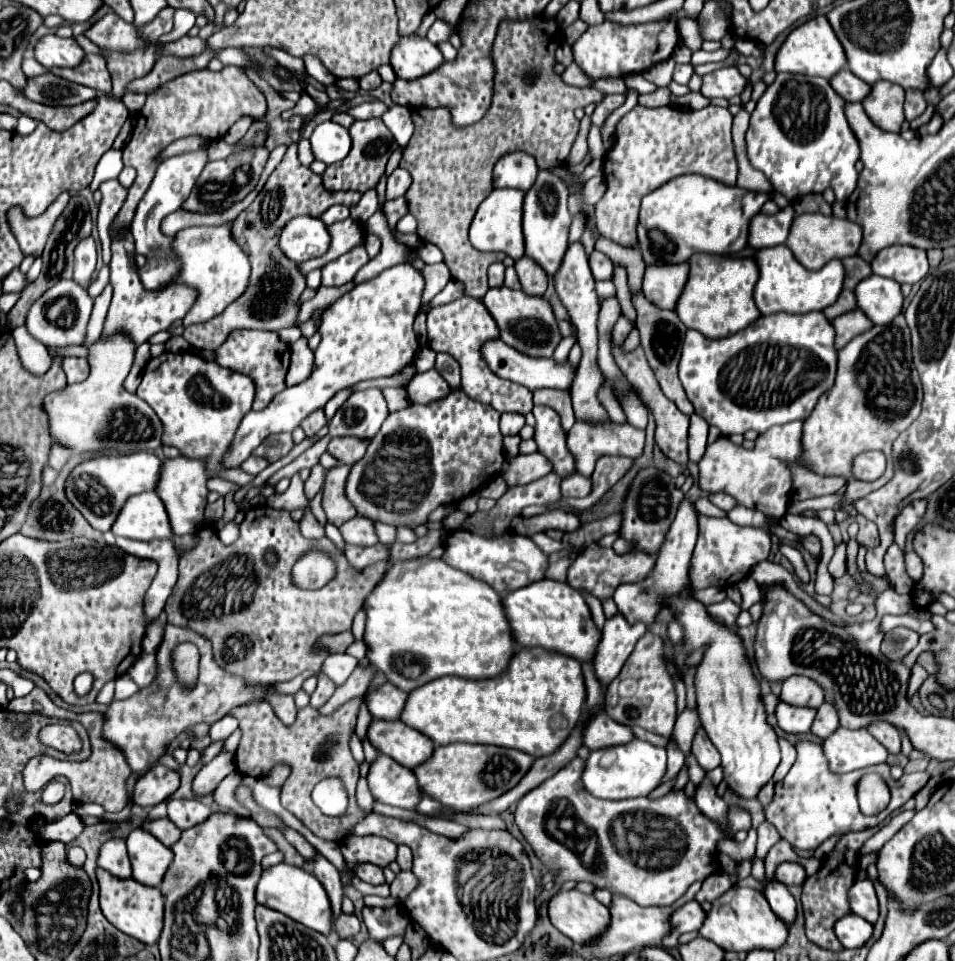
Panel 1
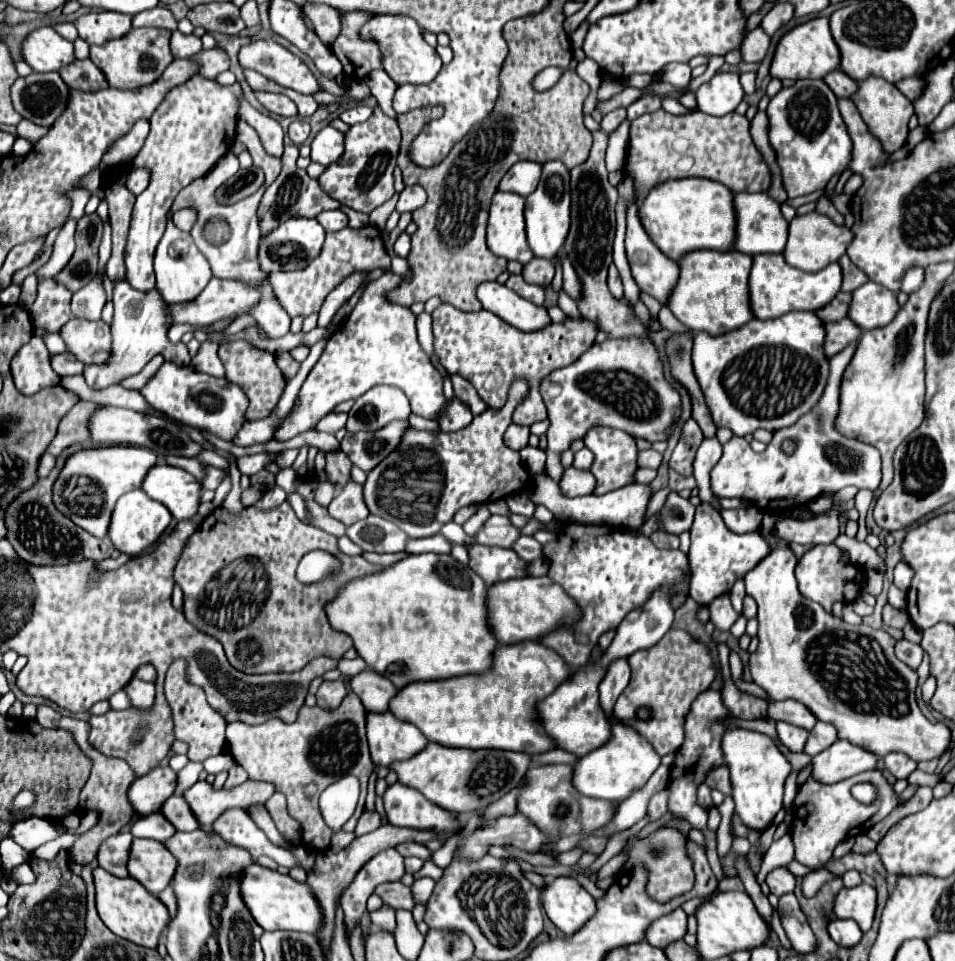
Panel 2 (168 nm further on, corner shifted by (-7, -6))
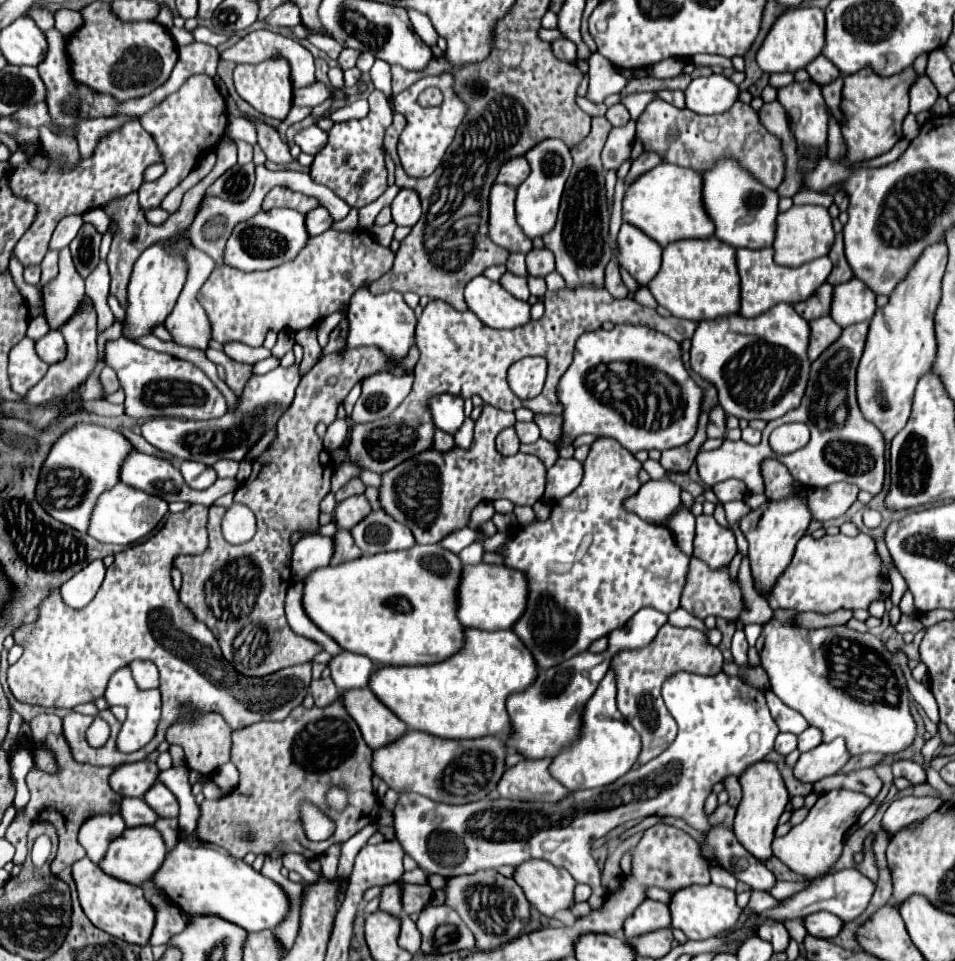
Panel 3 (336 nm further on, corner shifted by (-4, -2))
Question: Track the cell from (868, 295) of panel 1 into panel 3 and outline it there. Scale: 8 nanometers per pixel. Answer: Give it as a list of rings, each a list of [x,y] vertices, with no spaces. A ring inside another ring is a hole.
[[[853,277],[851,281],[835,287],[831,317],[841,327],[869,321],[875,315],[875,311],[877,311],[877,295],[871,293],[871,289],[865,287],[863,281]]]

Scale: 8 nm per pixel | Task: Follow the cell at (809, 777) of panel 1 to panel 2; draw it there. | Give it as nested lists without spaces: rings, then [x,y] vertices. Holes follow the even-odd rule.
[[[866,771],[864,781],[876,783],[876,807],[866,807],[864,803],[858,803],[850,795],[850,787],[856,785],[854,777],[844,779],[836,785],[822,785],[814,781],[812,777],[798,789],[796,801],[794,801],[794,825],[792,825],[792,841],[794,841],[794,859],[802,865],[806,865],[812,871],[822,869],[830,857],[834,847],[856,833],[860,827],[866,827],[868,821],[876,821],[878,817],[882,819],[886,813],[890,813],[898,805],[898,793],[892,789],[892,785],[882,777],[880,771]]]

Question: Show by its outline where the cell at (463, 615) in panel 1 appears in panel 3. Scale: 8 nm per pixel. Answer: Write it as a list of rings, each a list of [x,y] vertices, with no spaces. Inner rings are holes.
[[[413,545],[407,551],[391,551],[377,555],[363,555],[355,561],[329,565],[313,571],[305,579],[303,607],[309,619],[333,637],[343,649],[367,655],[383,667],[403,665],[433,665],[449,659],[465,647],[465,627],[459,623],[459,579],[461,559],[439,545]]]

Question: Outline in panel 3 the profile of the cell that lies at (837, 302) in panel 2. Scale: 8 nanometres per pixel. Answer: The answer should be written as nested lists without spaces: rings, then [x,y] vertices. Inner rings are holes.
[[[825,283],[823,287],[819,287],[819,291],[815,291],[815,295],[811,295],[803,303],[795,303],[793,307],[795,307],[795,311],[803,319],[813,321],[813,319],[829,315],[829,311],[831,311],[831,299],[833,299],[833,285]]]

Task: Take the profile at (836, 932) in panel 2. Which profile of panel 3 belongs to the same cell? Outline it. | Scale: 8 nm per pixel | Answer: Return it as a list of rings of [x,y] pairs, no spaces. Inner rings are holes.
[[[811,913],[805,917],[805,927],[807,927],[807,933],[813,937],[831,939],[841,933],[843,921],[831,913]]]

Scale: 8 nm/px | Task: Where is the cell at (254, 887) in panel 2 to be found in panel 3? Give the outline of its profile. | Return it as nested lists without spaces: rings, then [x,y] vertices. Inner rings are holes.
[[[185,765],[171,767],[159,775],[159,781],[171,789],[177,797],[181,813],[181,841],[175,851],[171,851],[163,863],[163,867],[155,873],[155,885],[167,895],[167,899],[177,905],[183,913],[191,915],[219,915],[247,931],[275,929],[287,911],[291,911],[291,903],[287,903],[287,893],[273,879],[261,875],[243,859],[233,857],[223,847],[195,839],[195,831],[199,825],[199,803],[191,791],[189,769]]]

